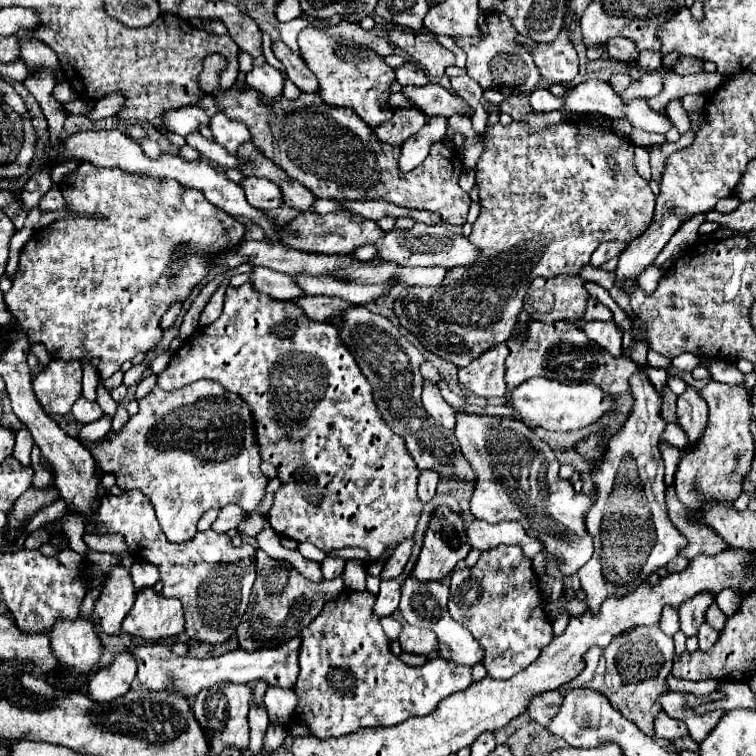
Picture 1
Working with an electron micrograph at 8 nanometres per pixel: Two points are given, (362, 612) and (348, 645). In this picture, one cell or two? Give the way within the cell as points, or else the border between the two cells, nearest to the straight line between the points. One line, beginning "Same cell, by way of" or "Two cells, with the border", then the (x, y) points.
Same cell, by way of (358, 629)

